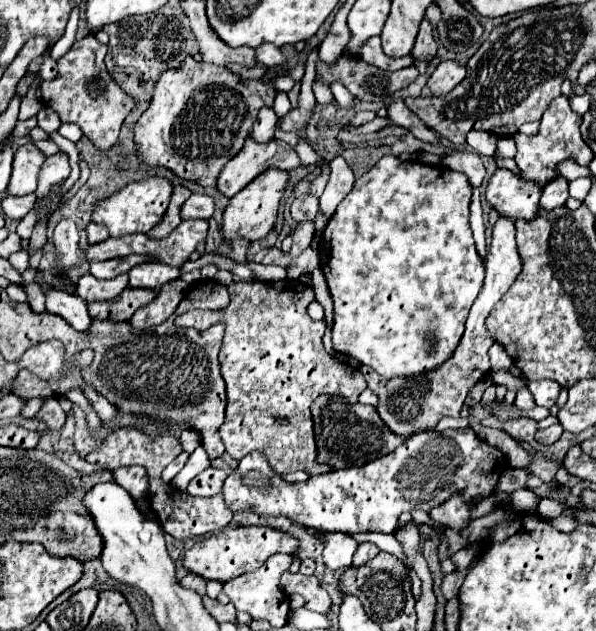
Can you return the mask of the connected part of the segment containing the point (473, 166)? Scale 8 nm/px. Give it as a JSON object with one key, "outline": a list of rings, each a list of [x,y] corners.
{"outline":[[[468,151],[450,153],[450,155],[446,155],[444,165],[448,169],[454,169],[454,171],[464,173],[468,177],[468,181],[470,181],[472,187],[480,187],[484,175],[486,175],[484,163],[482,163],[482,159],[480,159],[478,153],[468,153]]]}

